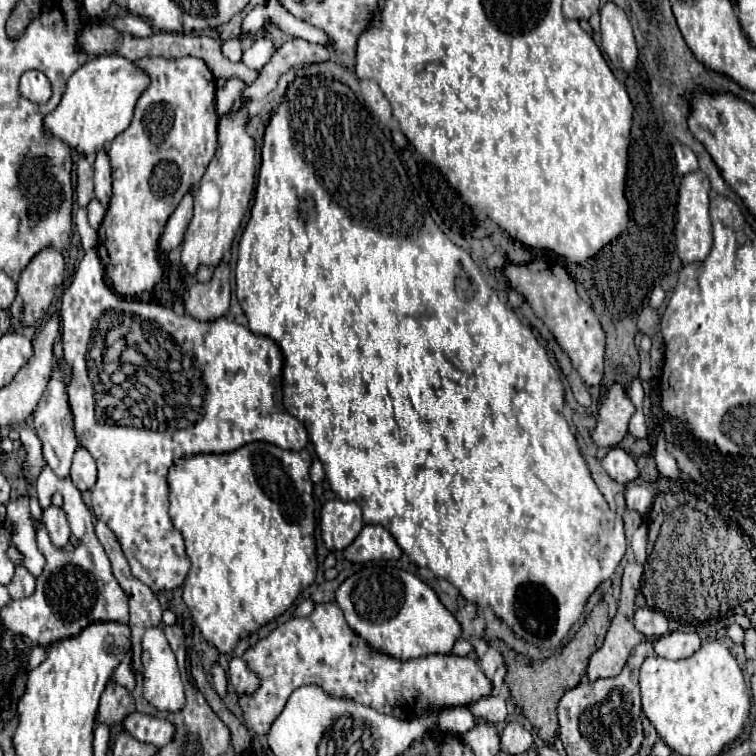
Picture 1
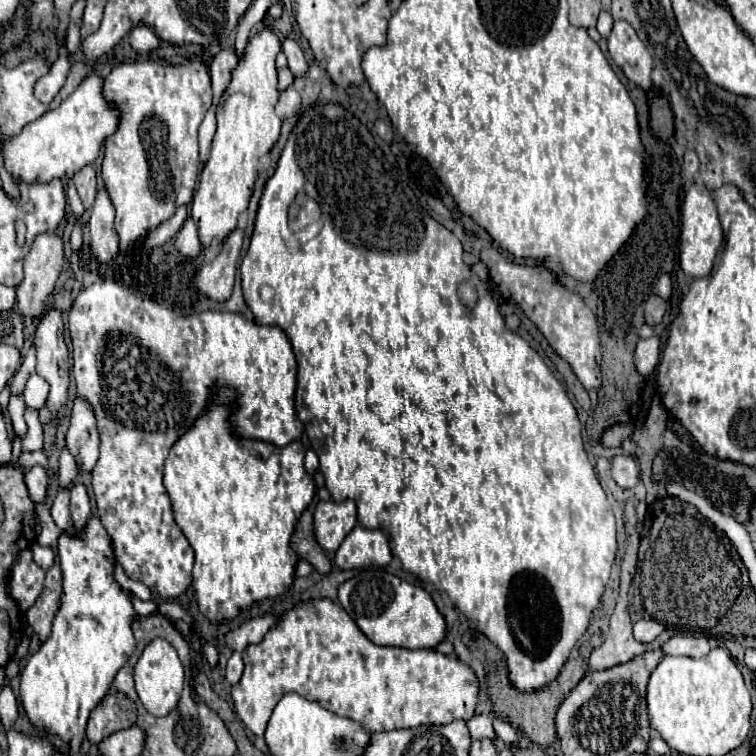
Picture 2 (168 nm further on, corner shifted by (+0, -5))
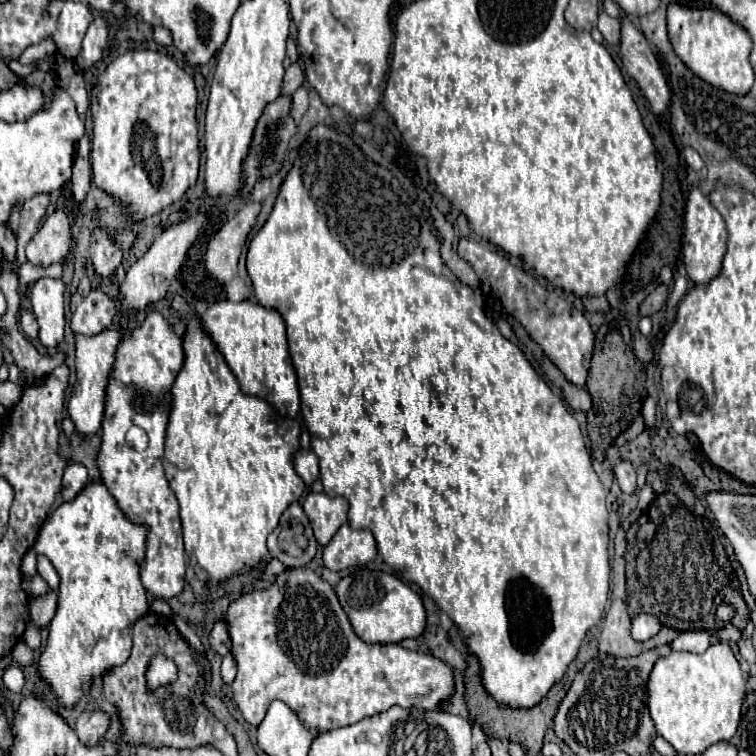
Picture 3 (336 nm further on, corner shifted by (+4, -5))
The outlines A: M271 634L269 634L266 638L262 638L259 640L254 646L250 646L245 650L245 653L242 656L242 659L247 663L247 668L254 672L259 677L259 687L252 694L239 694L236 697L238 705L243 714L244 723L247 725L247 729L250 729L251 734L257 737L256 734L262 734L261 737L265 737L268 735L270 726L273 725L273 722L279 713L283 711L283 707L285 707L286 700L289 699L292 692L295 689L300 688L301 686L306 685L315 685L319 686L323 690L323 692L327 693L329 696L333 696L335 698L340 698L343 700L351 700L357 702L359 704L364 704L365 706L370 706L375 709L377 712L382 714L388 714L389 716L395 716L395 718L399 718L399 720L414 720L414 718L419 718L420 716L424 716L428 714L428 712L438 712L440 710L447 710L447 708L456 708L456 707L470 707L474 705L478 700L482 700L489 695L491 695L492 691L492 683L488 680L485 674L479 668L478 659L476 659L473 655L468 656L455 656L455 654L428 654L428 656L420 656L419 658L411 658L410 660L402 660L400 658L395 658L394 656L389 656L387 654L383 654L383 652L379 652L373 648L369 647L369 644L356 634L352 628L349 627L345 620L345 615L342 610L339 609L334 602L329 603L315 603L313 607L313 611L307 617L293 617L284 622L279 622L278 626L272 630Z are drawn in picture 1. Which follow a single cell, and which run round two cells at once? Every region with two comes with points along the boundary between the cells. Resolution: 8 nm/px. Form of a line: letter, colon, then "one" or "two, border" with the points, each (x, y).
A: one

